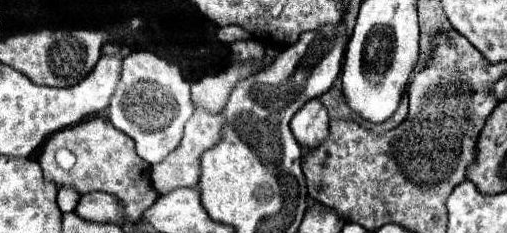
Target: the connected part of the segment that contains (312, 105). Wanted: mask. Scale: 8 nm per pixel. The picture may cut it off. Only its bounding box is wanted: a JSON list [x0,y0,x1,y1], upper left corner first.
[291,98,329,152]

